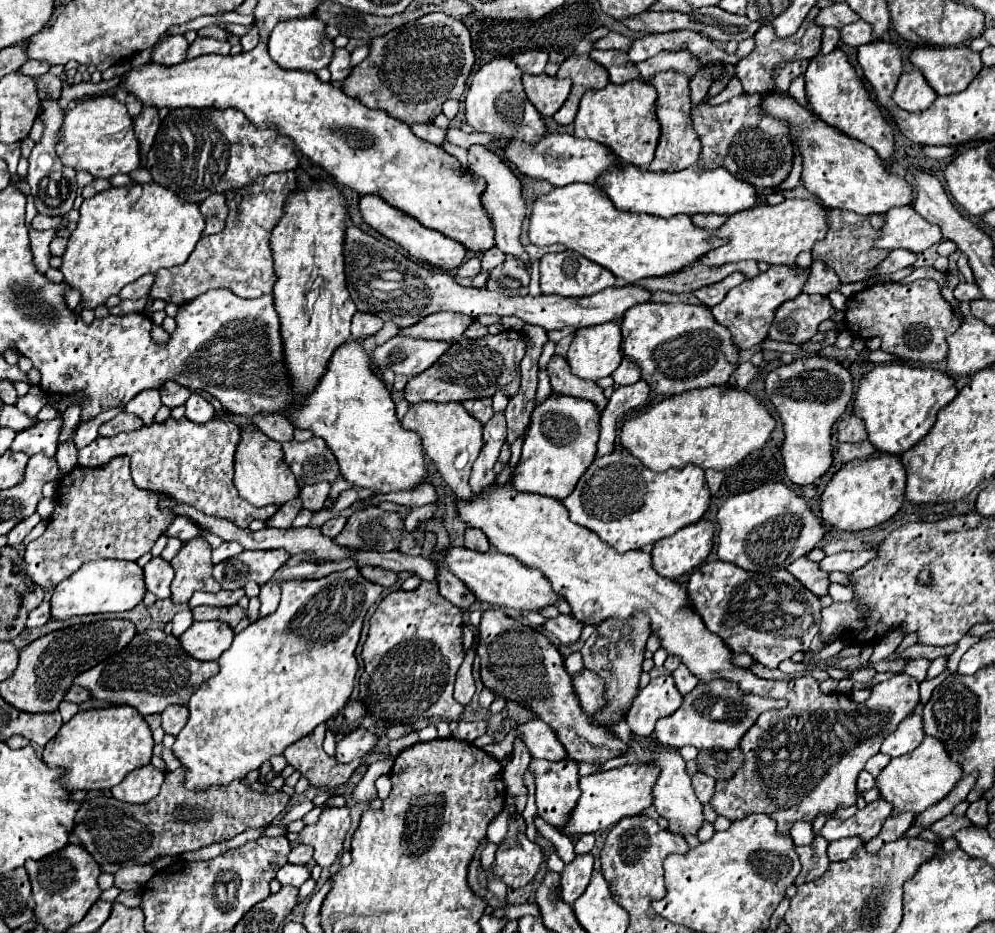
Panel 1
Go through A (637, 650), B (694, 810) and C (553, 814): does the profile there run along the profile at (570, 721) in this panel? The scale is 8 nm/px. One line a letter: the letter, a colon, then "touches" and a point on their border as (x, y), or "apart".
A: touches (598, 724)
B: touches (620, 741)
C: touches (573, 758)

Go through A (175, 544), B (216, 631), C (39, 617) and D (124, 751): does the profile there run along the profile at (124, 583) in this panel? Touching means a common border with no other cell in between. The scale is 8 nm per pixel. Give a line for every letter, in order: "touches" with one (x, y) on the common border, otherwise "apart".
A: apart
B: apart
C: touches (50, 610)
D: apart

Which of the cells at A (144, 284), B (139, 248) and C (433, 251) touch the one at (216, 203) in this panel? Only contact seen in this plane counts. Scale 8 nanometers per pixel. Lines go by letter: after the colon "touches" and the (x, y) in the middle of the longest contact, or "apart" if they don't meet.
A: apart
B: touches (202, 217)
C: apart

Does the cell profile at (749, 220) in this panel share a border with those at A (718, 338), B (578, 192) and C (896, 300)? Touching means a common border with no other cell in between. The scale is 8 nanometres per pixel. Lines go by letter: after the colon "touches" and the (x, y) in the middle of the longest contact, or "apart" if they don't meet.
A: apart
B: touches (714, 248)
C: apart

